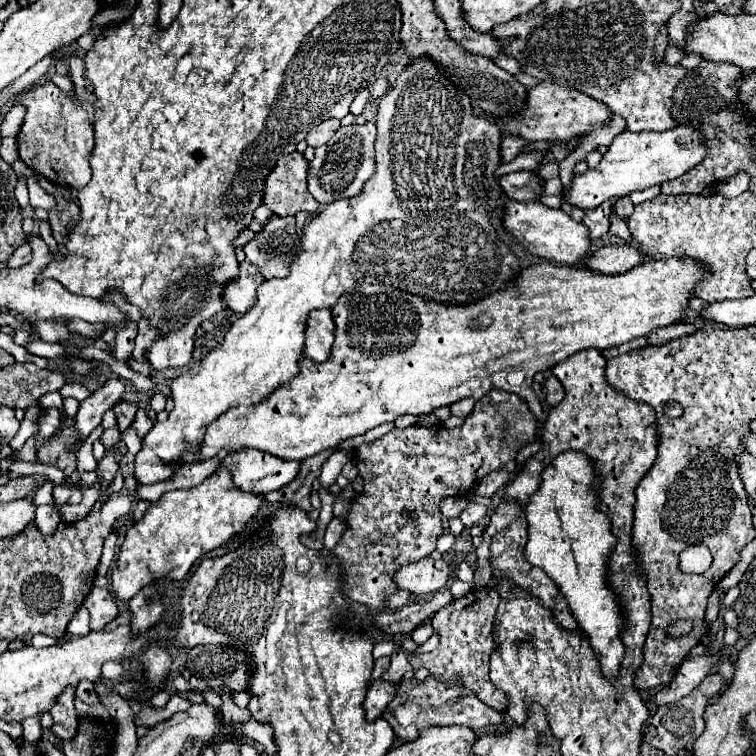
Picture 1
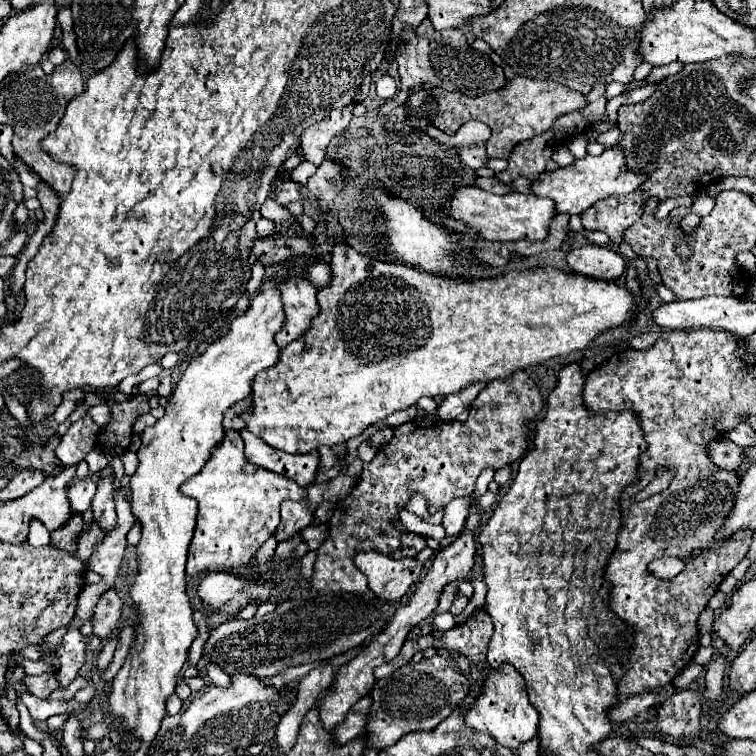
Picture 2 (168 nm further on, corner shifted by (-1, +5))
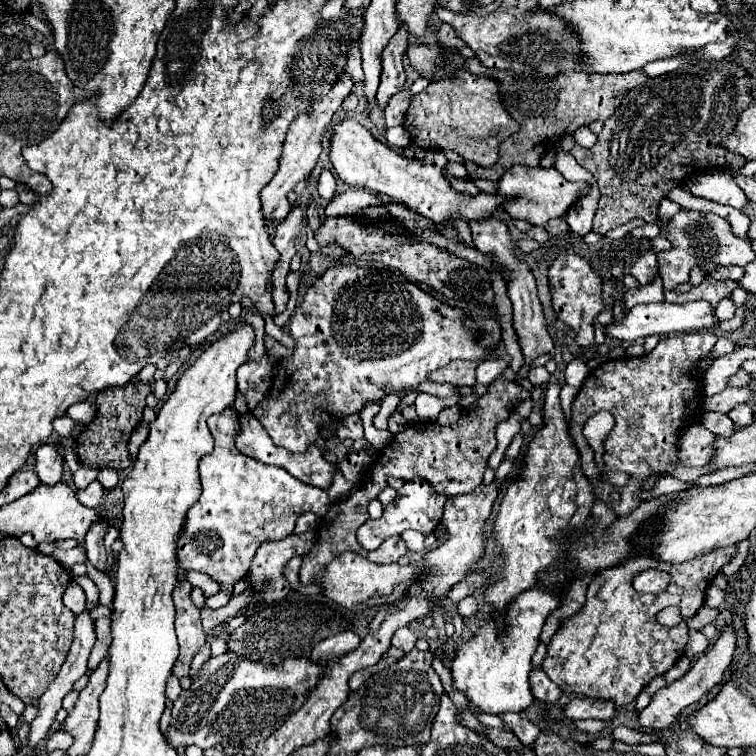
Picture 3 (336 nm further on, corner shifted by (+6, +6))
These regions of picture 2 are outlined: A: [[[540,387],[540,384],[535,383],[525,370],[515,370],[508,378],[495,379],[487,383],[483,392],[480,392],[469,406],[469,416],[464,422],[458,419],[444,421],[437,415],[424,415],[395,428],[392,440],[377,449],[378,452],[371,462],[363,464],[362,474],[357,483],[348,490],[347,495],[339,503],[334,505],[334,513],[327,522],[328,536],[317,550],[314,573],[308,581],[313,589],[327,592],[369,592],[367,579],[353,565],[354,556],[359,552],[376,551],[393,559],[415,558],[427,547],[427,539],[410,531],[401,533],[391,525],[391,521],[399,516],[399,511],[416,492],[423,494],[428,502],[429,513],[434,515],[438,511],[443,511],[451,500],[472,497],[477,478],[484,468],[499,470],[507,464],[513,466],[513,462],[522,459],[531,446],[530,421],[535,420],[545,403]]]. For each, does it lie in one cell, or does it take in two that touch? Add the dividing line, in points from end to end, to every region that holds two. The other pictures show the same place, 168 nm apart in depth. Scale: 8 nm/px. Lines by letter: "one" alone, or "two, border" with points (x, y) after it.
A: one

